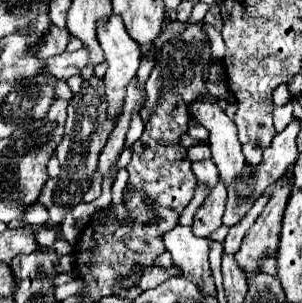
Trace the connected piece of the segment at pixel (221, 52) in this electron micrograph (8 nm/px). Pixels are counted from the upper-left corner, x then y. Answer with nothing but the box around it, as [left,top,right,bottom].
[207,26,225,64]

